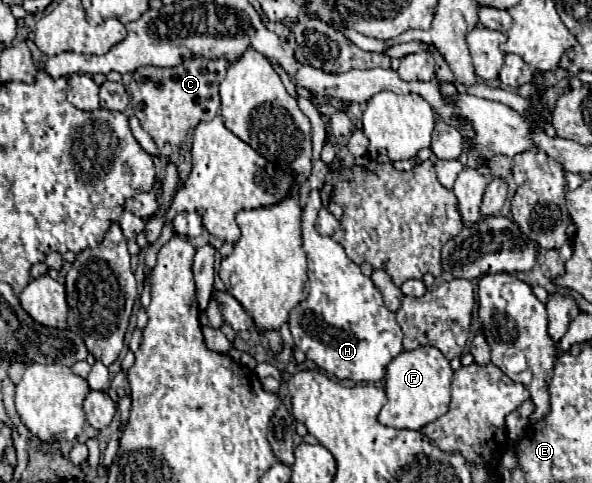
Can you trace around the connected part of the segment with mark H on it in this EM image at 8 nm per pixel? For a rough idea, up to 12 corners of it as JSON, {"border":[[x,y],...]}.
{"border":[[302,213],[310,293],[290,311],[304,355],[376,383],[402,353],[396,313]]}

